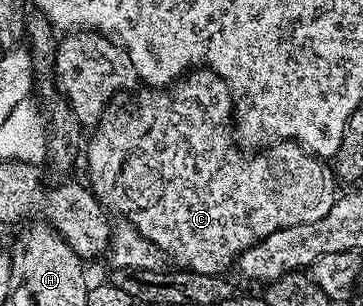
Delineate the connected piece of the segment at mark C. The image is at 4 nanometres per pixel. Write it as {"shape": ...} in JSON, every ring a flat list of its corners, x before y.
{"shape":[[192,69,183,76,182,79,175,80,170,87,166,89,139,89,134,92,132,103,127,103,120,109,119,115,104,114,99,120,95,131,91,135,91,140,86,140,85,151,87,147,87,175,89,186,95,192,99,202,103,204,108,212,116,211,119,217,126,222,132,223,158,251,163,252,172,264,188,271,197,273,209,273,218,275,226,272,226,267,236,262,239,256,245,254,257,241,269,237,269,233,277,233,281,229,289,229,289,225,309,225,313,221,321,221,329,209,333,209,337,198,337,176,330,166,317,155,312,155,310,151,301,146,300,143,288,143,280,141,270,149,262,153,255,153,248,157,233,142,233,104,231,101,231,90,225,85,225,81,217,73,209,69]]}

